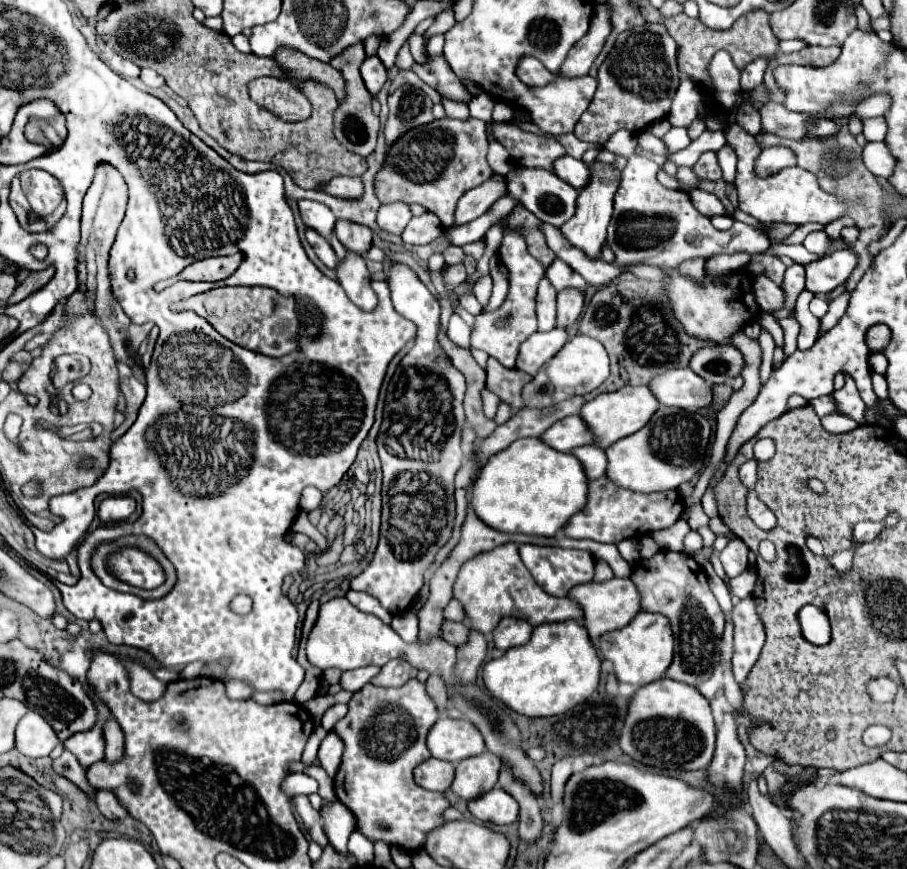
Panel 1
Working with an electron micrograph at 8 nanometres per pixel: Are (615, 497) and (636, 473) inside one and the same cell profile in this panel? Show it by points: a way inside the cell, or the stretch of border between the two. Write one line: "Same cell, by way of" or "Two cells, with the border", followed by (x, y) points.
Two cells, with the border (606, 475), (619, 488), (626, 488), (627, 490), (643, 494), (677, 489)

